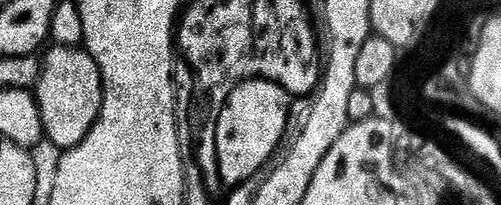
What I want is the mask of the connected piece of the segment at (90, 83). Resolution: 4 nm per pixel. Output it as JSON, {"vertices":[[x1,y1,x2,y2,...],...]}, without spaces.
{"vertices":[[53,44,48,54,43,54,40,77,34,86,34,96,40,114,47,144,59,151,78,147,94,127,104,98,104,84,98,63,87,48]]}

